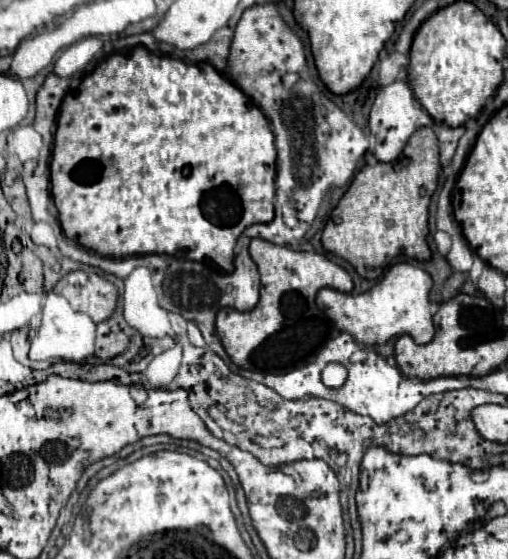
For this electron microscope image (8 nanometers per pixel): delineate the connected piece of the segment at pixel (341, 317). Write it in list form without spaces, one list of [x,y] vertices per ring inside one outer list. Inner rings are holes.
[[[408,262],[394,264],[386,276],[364,294],[344,294],[332,288],[322,288],[316,296],[318,308],[334,322],[340,332],[348,332],[356,342],[366,346],[384,344],[394,336],[412,336],[416,344],[428,344],[434,338],[430,290],[432,278],[418,266]]]

